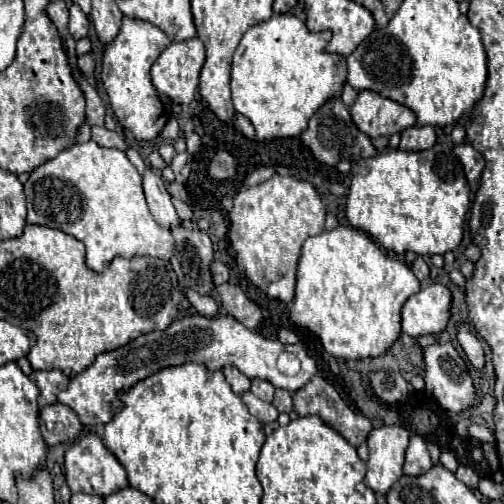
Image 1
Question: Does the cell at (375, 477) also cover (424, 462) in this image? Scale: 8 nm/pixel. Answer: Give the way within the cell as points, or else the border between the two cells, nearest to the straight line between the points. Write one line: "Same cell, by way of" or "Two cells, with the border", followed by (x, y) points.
Two cells, with the border (403, 475), (405, 453), (409, 444), (411, 432)

